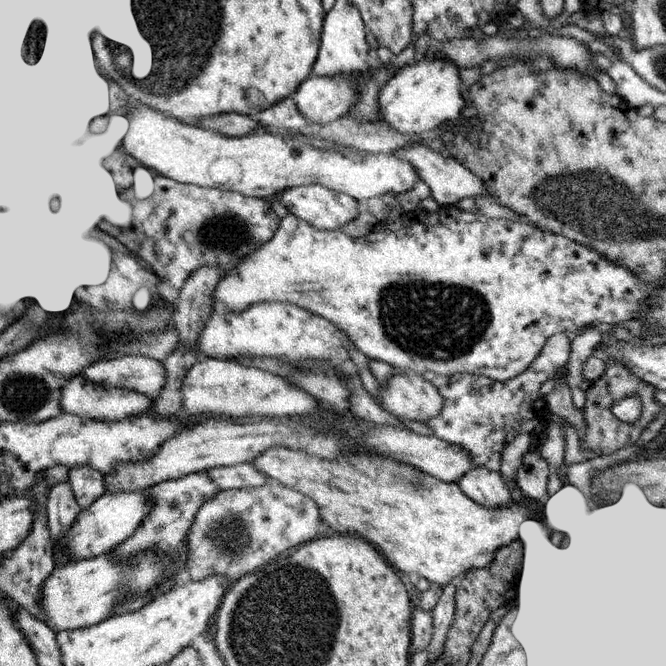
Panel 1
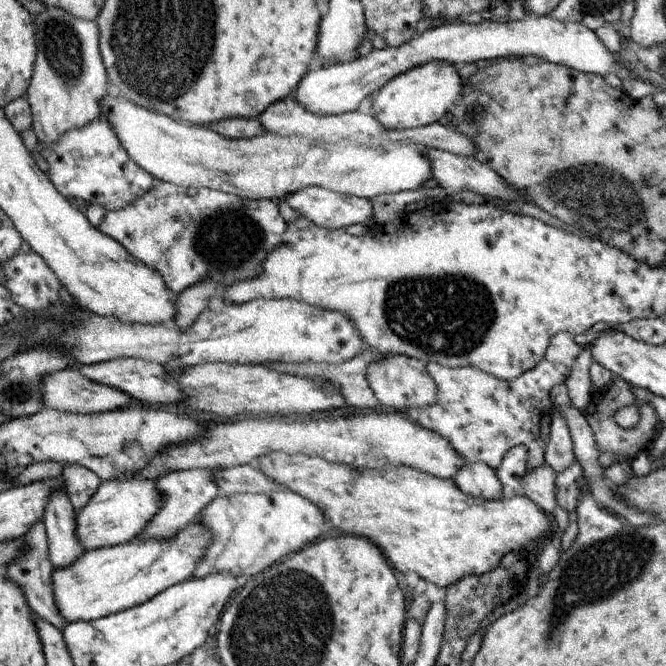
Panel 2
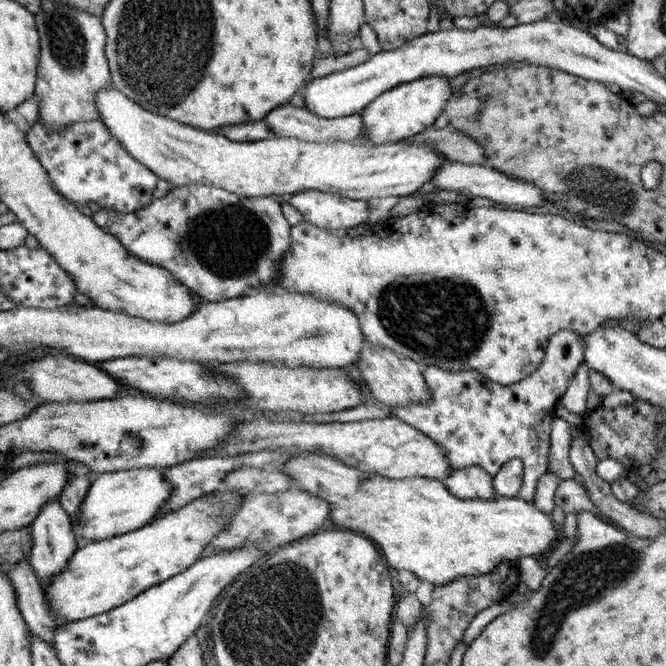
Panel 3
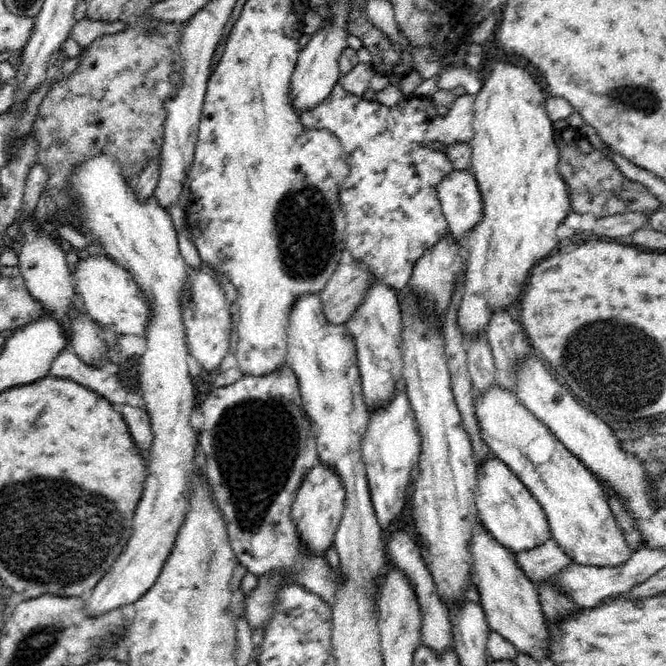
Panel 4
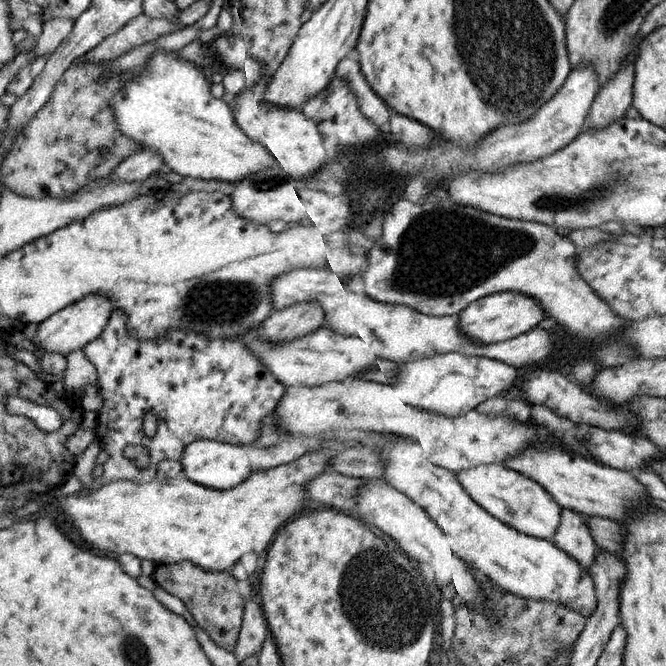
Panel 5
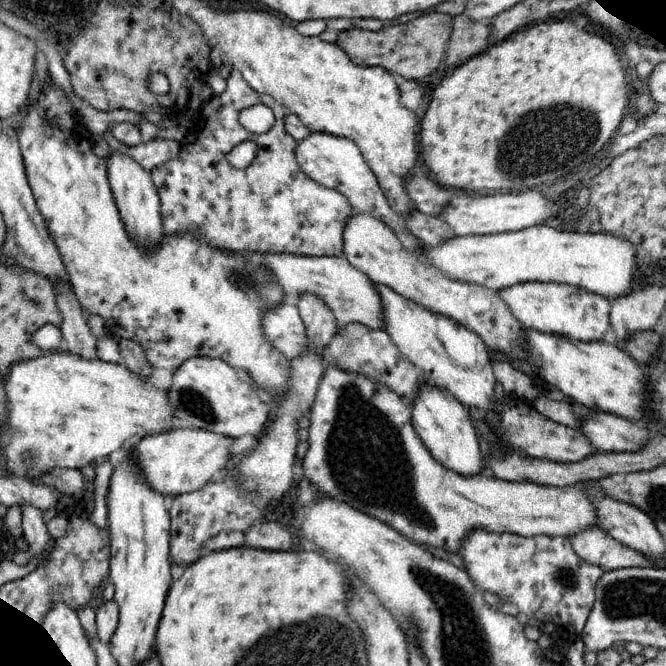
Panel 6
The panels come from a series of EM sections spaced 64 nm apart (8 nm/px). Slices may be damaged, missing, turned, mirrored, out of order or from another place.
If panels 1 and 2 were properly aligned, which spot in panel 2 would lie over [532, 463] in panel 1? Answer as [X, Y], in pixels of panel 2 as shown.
[536, 468]

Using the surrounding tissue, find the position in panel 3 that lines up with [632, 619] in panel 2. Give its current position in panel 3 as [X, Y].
[630, 624]

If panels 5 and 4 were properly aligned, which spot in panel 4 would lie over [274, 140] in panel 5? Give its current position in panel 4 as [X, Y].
[122, 294]

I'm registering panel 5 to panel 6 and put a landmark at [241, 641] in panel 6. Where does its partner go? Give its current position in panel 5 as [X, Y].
[446, 33]

